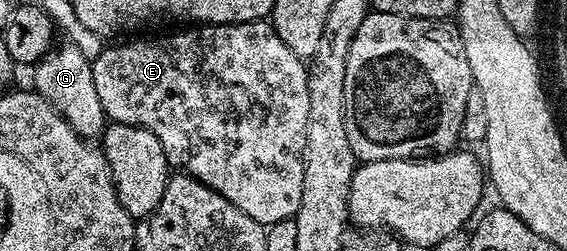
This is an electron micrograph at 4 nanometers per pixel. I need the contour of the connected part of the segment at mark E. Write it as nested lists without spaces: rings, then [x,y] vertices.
[[[256,19],[252,23],[209,23],[207,25],[192,25],[189,28],[189,31],[176,31],[173,35],[160,35],[157,39],[136,39],[133,43],[120,43],[117,47],[105,46],[101,49],[98,57],[91,60],[91,65],[92,72],[94,73],[94,89],[98,89],[98,101],[102,101],[102,109],[104,110],[105,116],[113,123],[138,125],[139,127],[150,129],[150,133],[154,133],[154,137],[158,137],[158,141],[162,141],[162,149],[168,158],[169,168],[194,177],[206,184],[210,189],[222,193],[222,197],[226,197],[226,201],[238,205],[238,209],[242,209],[242,213],[246,213],[246,217],[254,217],[254,221],[265,225],[271,225],[278,221],[286,221],[287,219],[293,218],[298,213],[298,205],[302,205],[302,177],[304,176],[304,150],[306,149],[306,117],[310,113],[310,89],[308,88],[308,69],[305,60],[301,56],[295,55],[286,45],[286,41],[282,41],[282,37],[278,37],[278,33],[272,28],[271,22],[262,19]]]

